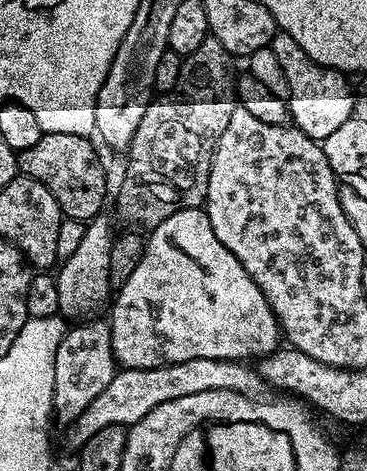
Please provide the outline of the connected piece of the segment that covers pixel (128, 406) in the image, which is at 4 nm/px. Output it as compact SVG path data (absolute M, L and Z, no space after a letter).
M197 358L196 360L180 360L168 362L165 366L152 368L119 369L112 376L112 381L104 387L104 392L80 412L78 421L69 427L66 434L68 441L74 448L81 448L109 426L135 426L152 408L160 408L160 404L168 404L168 400L180 400L180 396L193 396L195 392L210 392L224 390L236 392L249 398L258 398L267 393L268 387L264 379L259 376L253 365L233 358Z

